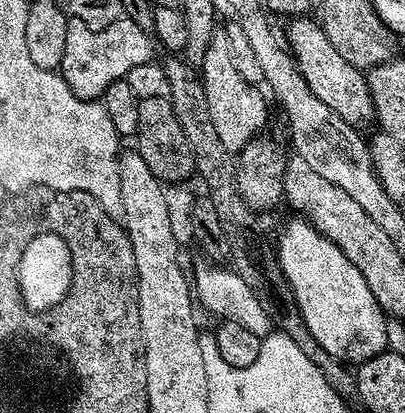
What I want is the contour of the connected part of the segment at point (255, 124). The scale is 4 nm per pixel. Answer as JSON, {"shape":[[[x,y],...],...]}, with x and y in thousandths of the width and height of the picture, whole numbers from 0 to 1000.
{"shape":[[[533,75],[526,85],[516,123],[506,123],[496,150],[496,194],[506,240],[516,249],[516,281],[526,286],[526,310],[536,315],[536,327],[560,363],[573,375],[588,373],[622,332],[657,315],[649,310],[659,303],[659,245],[649,237],[647,213],[595,191],[595,172],[585,172],[575,153],[575,123],[565,123],[558,77]]]}

